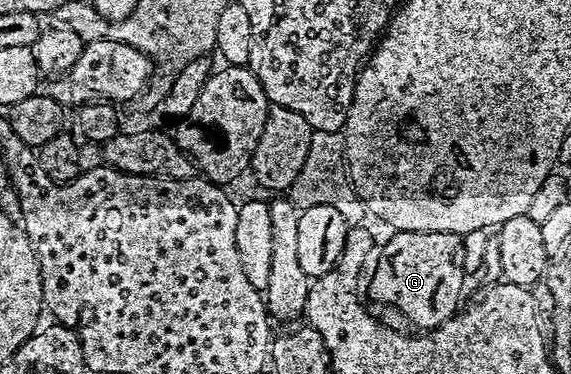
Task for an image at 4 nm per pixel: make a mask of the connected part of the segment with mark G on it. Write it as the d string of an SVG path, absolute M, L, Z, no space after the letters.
M394 231L391 236L382 251L382 260L379 261L374 276L371 279L369 276L368 279L371 297L395 307L414 326L411 328L439 327L441 323L458 314L460 304L463 302L462 290L466 287L466 270L468 270L463 236L456 233L420 233L419 231Z

